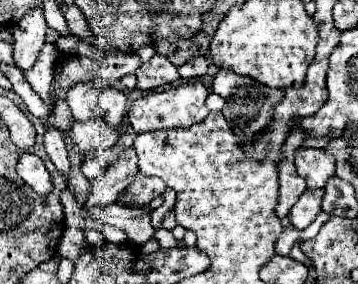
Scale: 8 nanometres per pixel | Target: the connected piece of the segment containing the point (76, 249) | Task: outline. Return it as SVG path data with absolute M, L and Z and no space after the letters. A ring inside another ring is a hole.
M64 229L60 243L58 243L58 255L76 261L82 255L82 243L84 243L84 231L82 229Z

